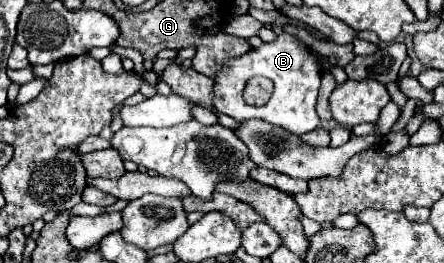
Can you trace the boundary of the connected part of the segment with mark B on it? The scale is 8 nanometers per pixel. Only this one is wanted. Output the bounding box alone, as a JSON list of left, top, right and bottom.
[213,33,321,135]

